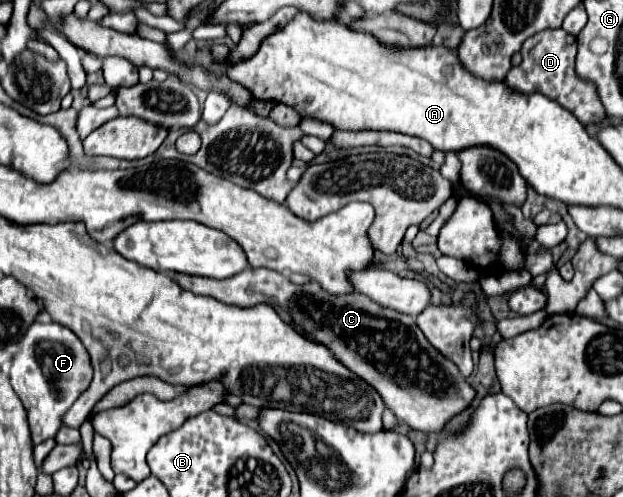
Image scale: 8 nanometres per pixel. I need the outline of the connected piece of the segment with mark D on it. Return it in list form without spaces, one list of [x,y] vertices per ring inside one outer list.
[[[546,30],[546,32],[534,34],[524,42],[520,52],[522,52],[522,64],[514,66],[504,78],[504,84],[512,92],[520,92],[520,94],[540,92],[550,100],[556,100],[560,106],[568,108],[584,126],[598,124],[606,118],[606,110],[602,102],[596,98],[596,88],[576,78],[576,72],[574,72],[576,38],[572,34],[564,30]]]

